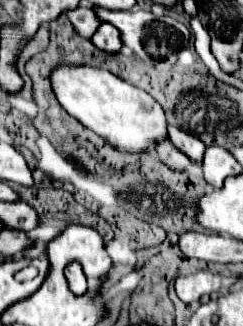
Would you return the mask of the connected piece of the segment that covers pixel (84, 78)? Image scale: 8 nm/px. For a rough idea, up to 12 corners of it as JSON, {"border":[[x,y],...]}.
{"border":[[91,66],[53,70],[59,104],[115,150],[167,138],[159,102]]}

